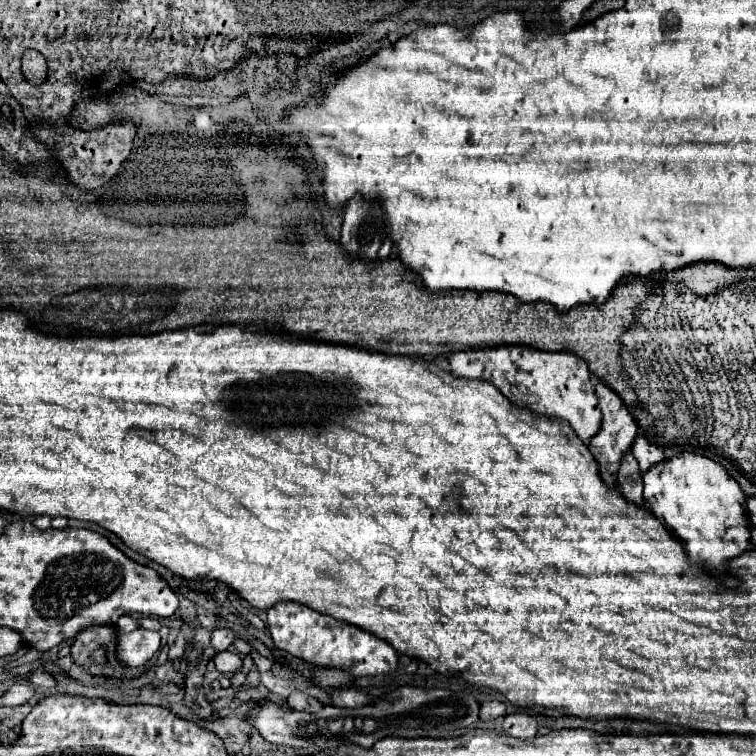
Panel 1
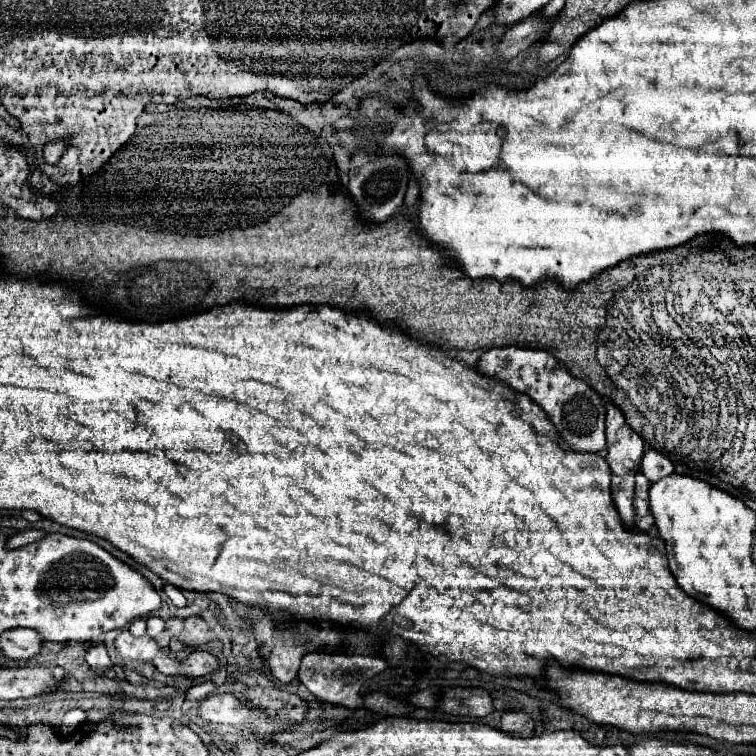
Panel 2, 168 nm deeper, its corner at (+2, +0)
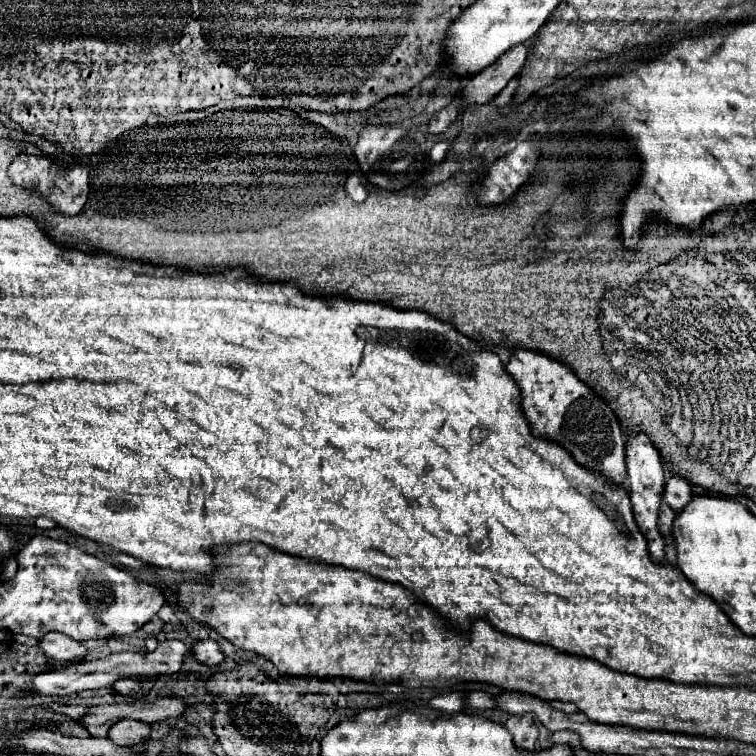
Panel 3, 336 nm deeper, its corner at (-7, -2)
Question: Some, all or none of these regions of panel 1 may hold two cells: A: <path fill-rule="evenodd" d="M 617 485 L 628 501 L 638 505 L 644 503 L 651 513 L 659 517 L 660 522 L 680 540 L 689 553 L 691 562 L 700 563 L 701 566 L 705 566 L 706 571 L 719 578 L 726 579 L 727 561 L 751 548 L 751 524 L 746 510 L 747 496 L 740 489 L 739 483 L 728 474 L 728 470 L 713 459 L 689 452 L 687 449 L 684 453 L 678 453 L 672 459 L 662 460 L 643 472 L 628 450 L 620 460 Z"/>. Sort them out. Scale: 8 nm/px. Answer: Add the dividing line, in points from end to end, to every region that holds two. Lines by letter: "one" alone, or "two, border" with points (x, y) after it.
A: two, border (643, 472), (642, 497), (644, 502)

